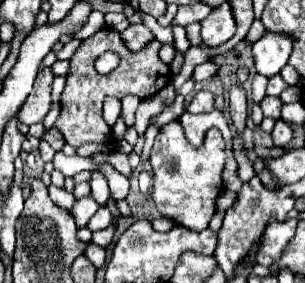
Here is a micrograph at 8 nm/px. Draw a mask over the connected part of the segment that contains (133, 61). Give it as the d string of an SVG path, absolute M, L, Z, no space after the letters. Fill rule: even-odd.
M101 28L95 36L83 40L79 44L73 58L69 60L67 84L65 84L65 90L61 94L61 114L55 122L55 128L65 136L65 142L69 146L79 148L81 144L87 144L87 142L97 142L97 144L109 142L111 130L101 116L105 96L115 96L115 98L121 100L123 96L133 94L139 100L143 100L151 94L157 94L161 88L165 88L171 82L171 70L169 70L167 64L163 64L159 60L159 48L161 48L161 42L153 40L147 48L133 54L125 48L119 32L113 30L113 28ZM103 52L115 52L121 58L119 66L105 76L97 74L97 70L93 68L93 62Z

